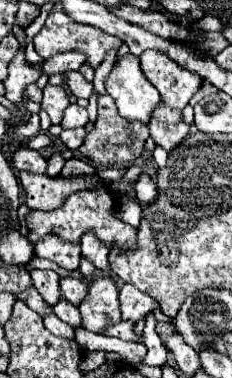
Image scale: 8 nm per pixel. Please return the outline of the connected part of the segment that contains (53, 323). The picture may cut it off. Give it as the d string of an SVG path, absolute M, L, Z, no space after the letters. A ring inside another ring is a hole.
M54 313L44 315L44 325L46 325L46 329L48 329L52 335L62 335L62 337L66 337L66 339L72 339L72 337L74 337L74 329L68 327L68 325L64 325L64 321L60 321Z

